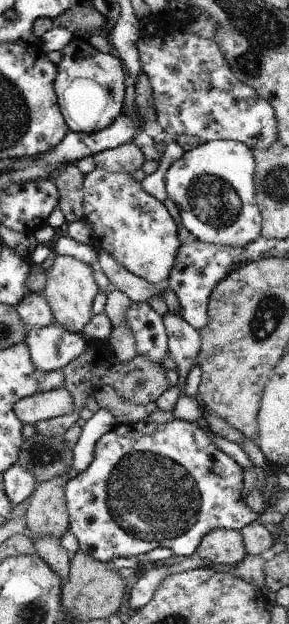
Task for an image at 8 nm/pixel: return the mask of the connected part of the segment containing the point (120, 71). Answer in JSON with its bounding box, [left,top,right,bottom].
[54,36,126,134]

